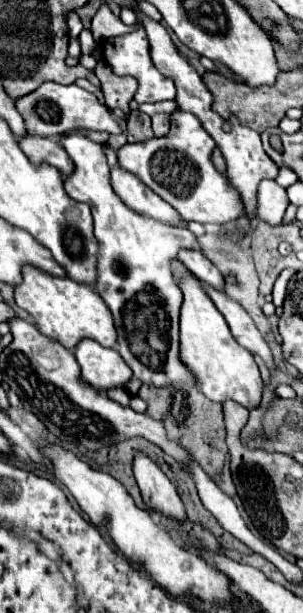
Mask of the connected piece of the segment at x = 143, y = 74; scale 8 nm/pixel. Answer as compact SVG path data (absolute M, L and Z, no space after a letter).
M137 29L133 33L121 35L121 37L107 39L103 43L103 59L113 69L115 75L131 75L131 77L135 77L139 81L139 89L135 93L135 101L137 103L157 103L157 101L167 101L167 99L175 97L173 81L163 77L151 63L149 41L145 39L145 31L143 29Z

